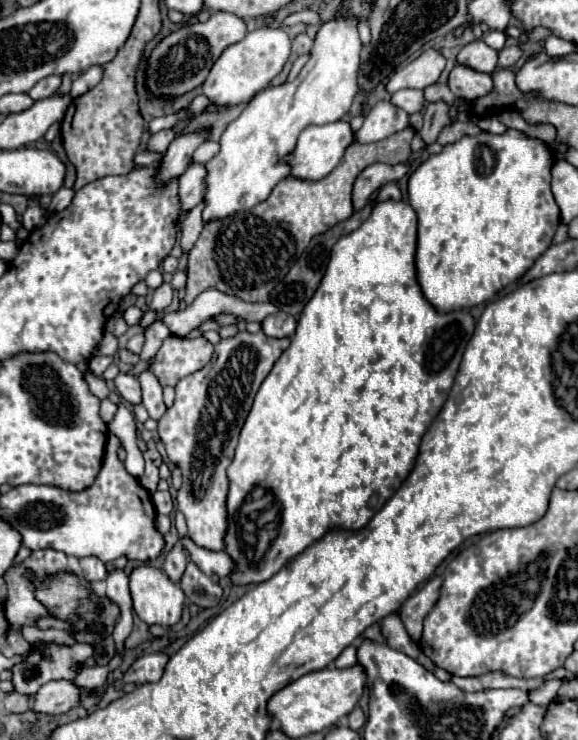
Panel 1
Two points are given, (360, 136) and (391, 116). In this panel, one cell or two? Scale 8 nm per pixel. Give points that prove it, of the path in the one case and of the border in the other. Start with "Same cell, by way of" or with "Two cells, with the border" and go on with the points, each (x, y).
Same cell, by way of (390, 122)

